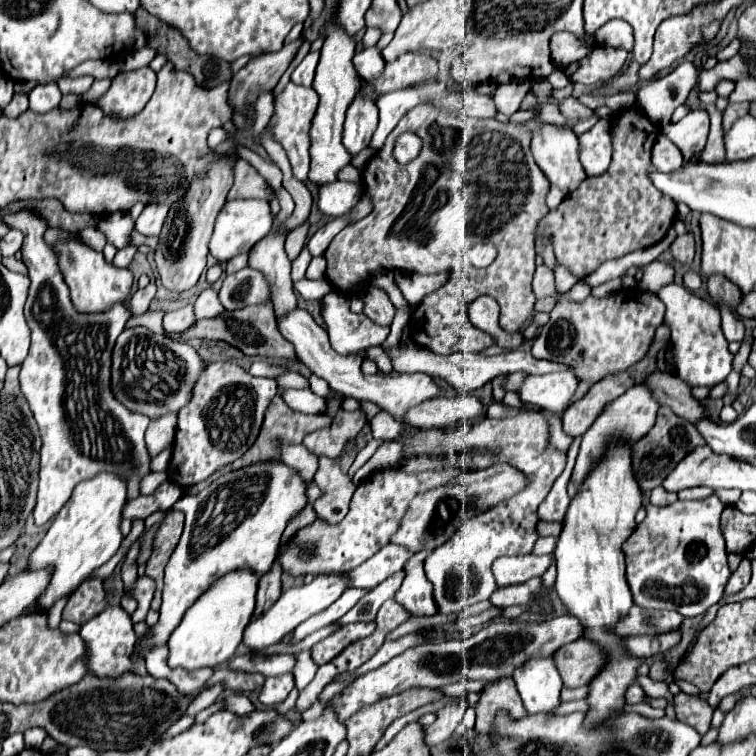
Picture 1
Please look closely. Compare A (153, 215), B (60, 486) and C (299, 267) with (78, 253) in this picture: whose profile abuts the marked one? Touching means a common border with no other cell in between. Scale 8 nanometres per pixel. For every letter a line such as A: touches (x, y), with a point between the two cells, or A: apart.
A: apart
B: touches (69, 290)
C: apart

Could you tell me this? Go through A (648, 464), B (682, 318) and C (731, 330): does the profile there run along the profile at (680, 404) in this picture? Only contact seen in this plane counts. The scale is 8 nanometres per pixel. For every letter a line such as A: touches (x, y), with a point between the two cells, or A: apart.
A: touches (678, 414)
B: touches (681, 379)
C: apart

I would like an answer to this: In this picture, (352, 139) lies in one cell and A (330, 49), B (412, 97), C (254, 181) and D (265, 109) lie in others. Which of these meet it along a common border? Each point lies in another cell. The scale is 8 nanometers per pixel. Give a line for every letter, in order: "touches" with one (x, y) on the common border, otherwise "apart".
A: touches (344, 120)
B: touches (377, 123)
C: apart
D: apart

